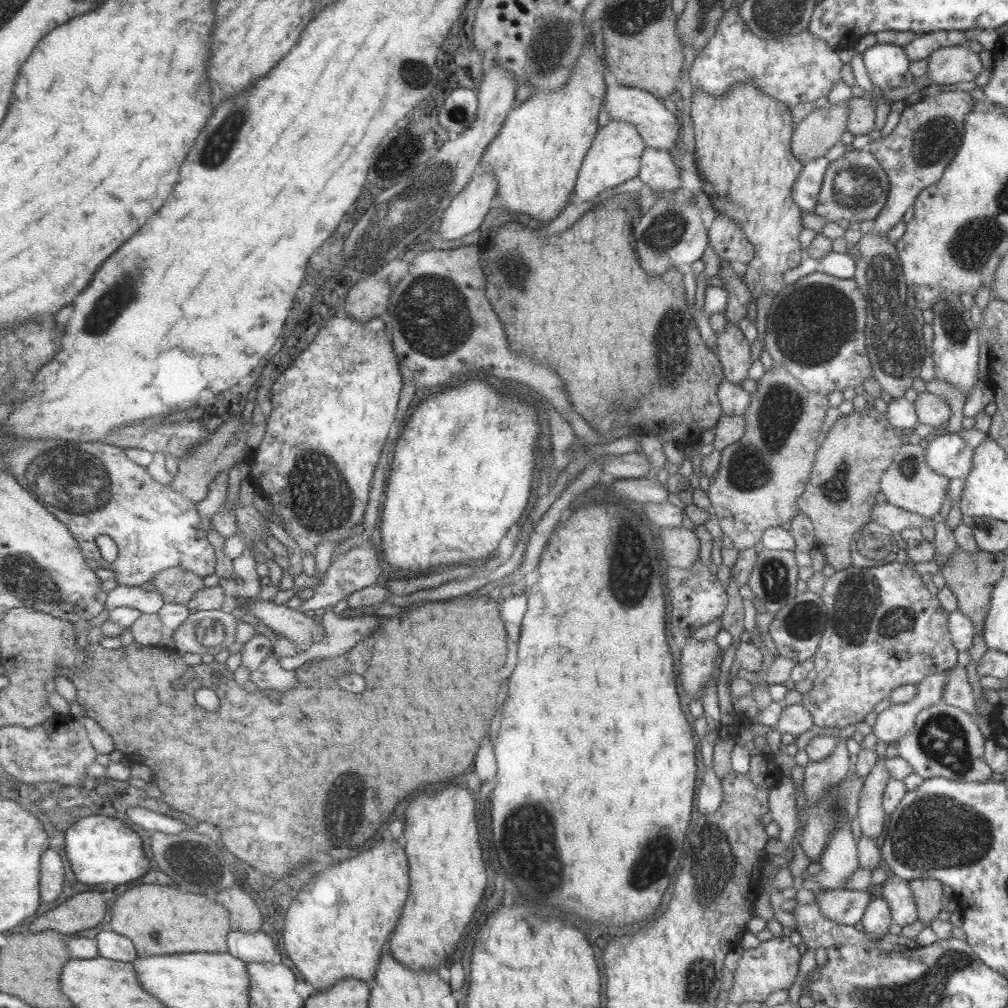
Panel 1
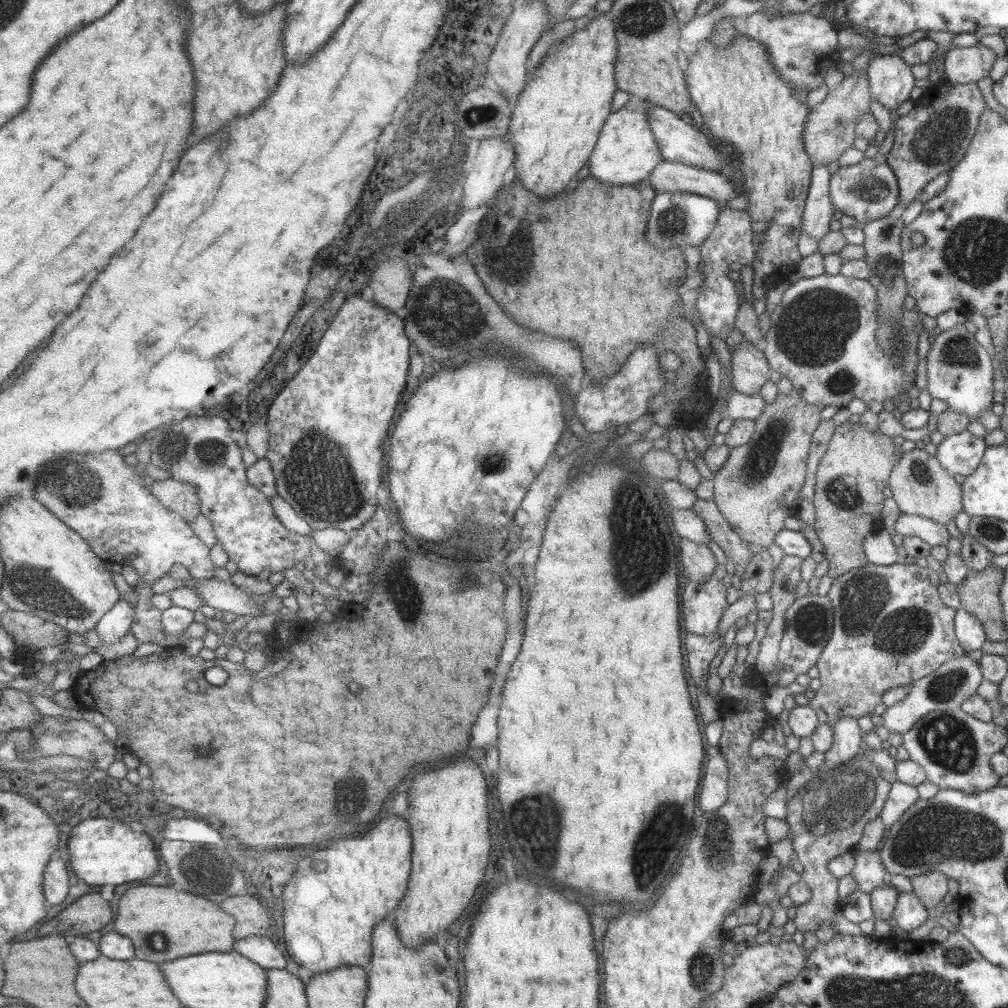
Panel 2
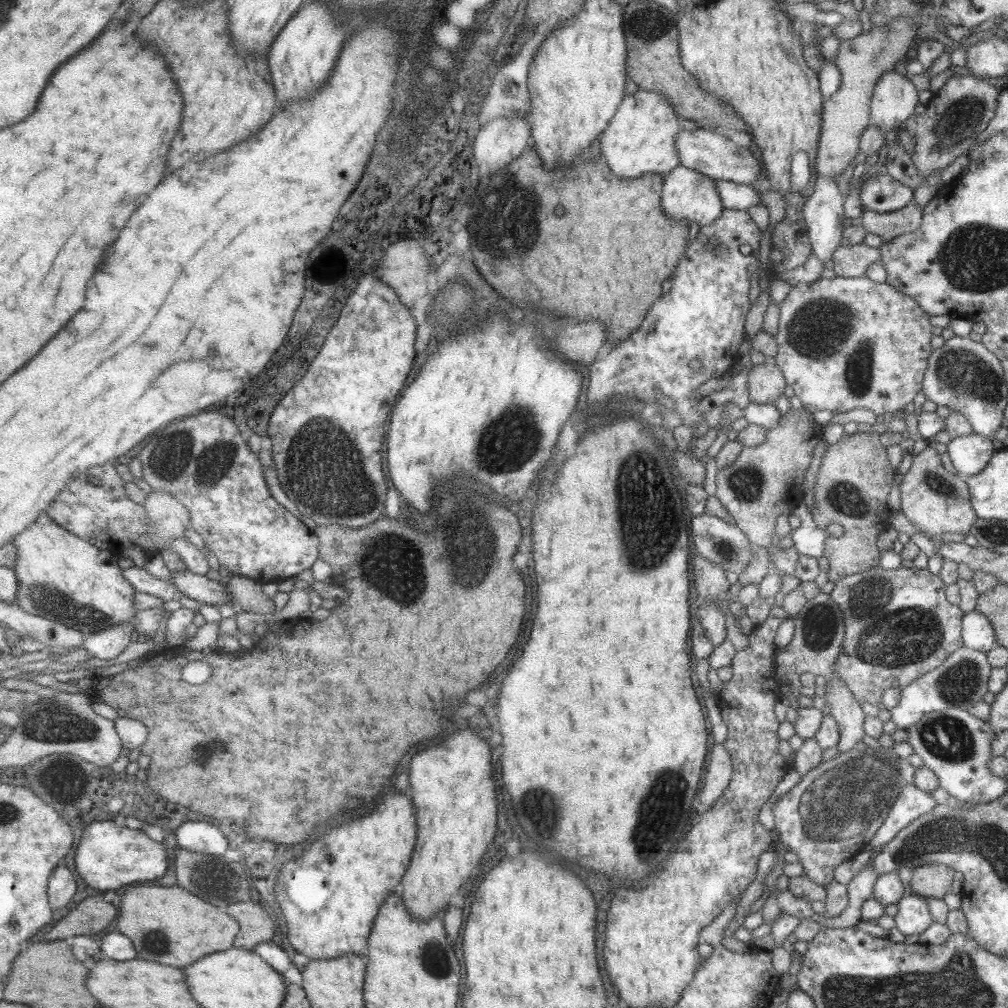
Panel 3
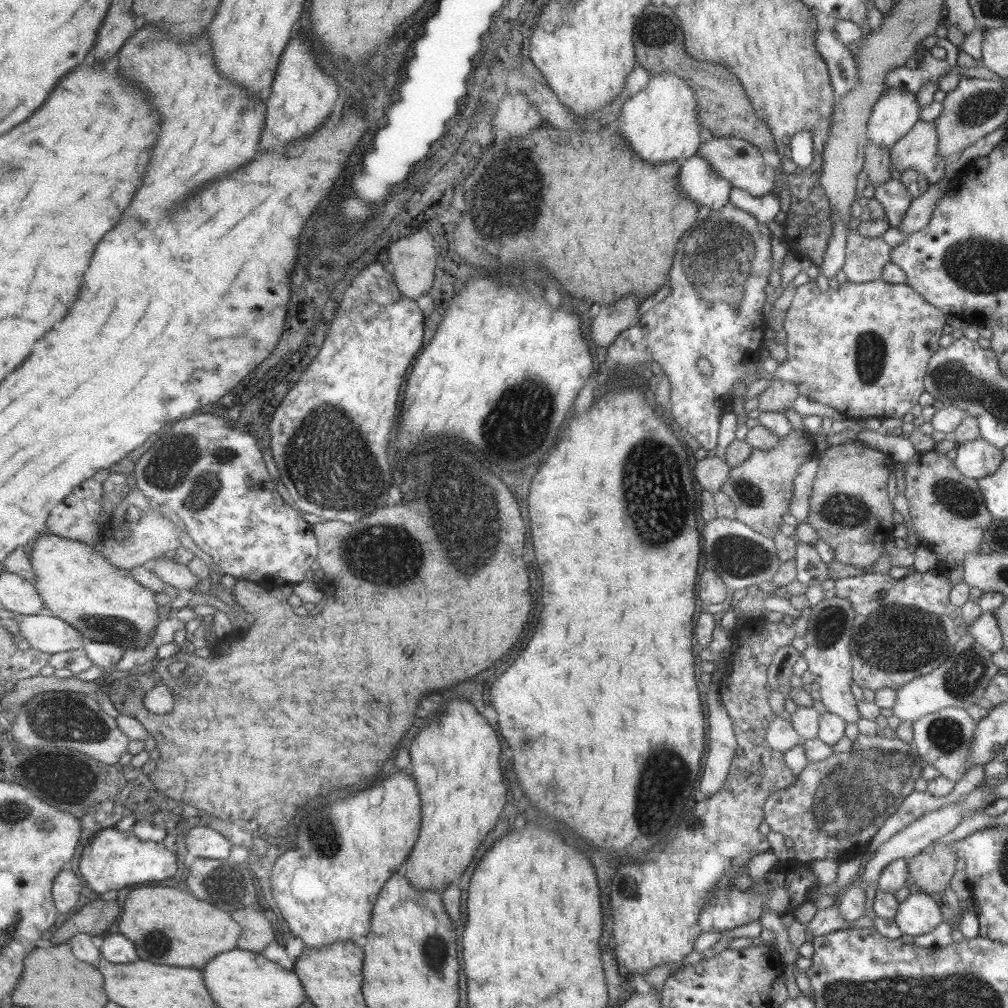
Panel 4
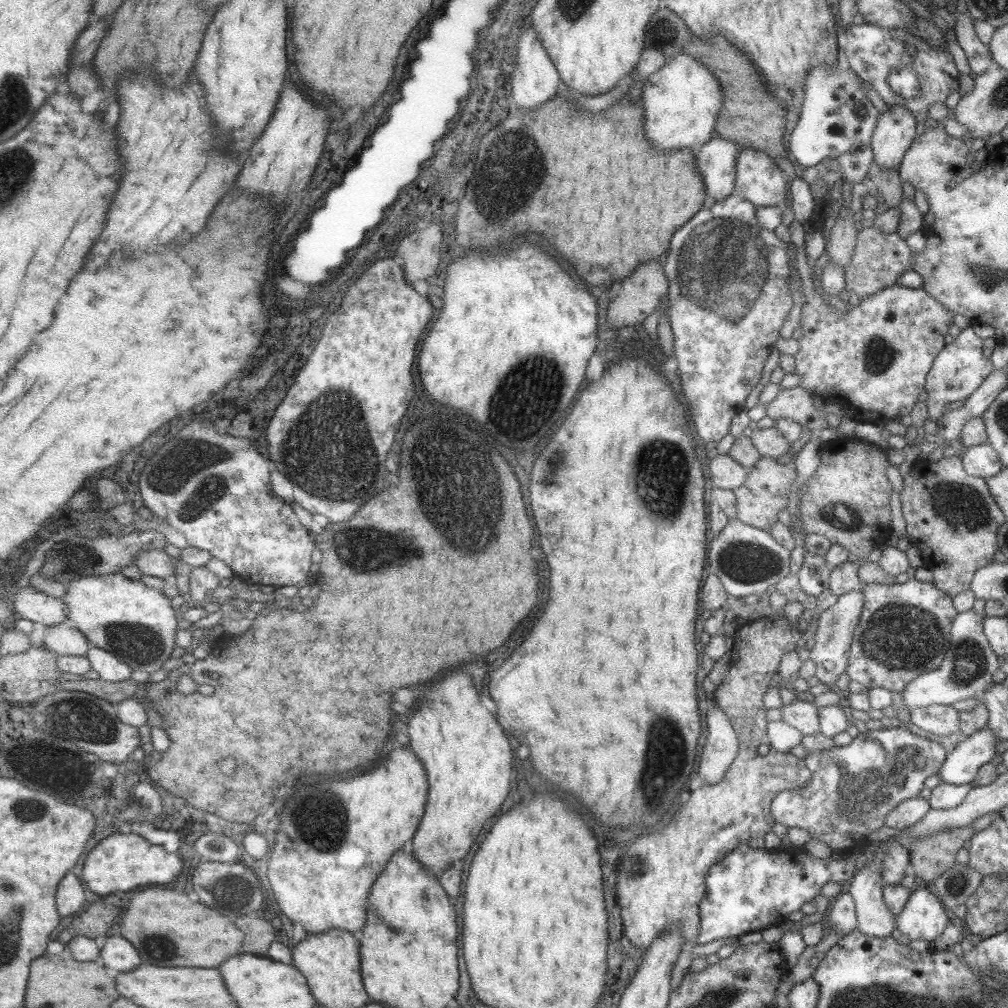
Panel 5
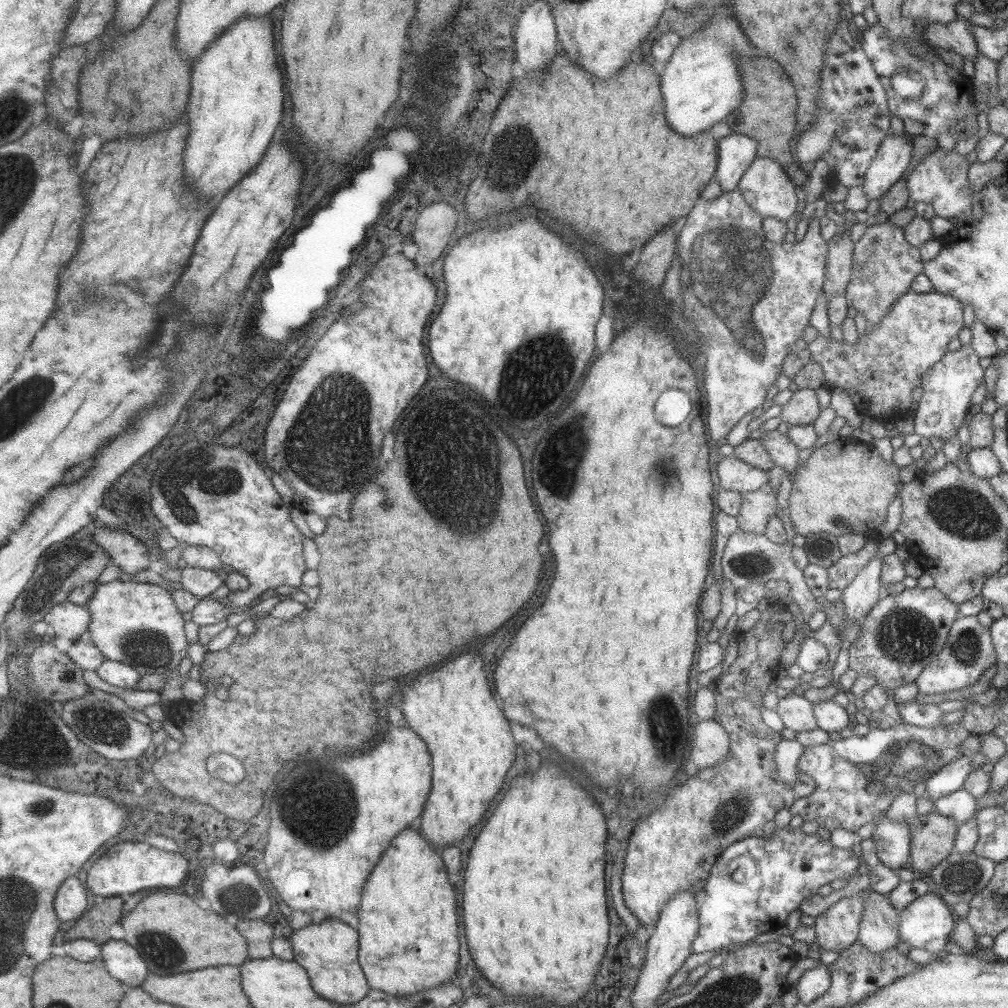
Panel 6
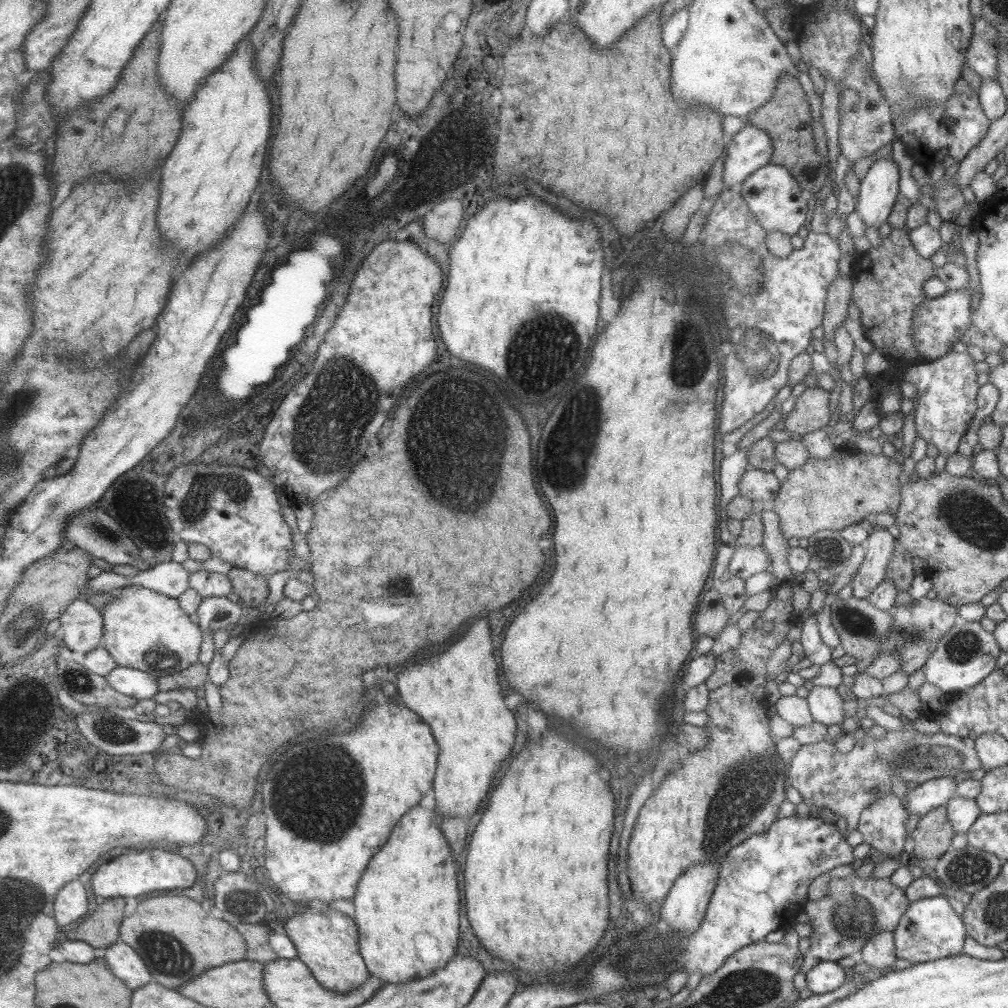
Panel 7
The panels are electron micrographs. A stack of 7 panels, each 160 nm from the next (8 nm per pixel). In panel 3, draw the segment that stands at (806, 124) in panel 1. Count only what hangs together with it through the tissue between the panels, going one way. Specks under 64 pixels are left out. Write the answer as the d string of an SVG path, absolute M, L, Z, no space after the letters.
M897 17L885 27L872 27L870 31L856 37L841 40L834 58L841 84L831 97L822 102L820 133L817 139L816 157L813 162L817 176L830 178L834 182L843 169L853 164L853 157L859 152L859 137L870 122L870 98L875 82L883 72L889 72L905 52L915 37L917 23L907 17Z

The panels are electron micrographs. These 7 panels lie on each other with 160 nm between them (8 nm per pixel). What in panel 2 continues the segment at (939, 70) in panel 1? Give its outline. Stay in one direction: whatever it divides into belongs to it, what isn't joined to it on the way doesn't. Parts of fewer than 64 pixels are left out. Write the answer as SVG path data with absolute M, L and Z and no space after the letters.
M981 43L968 47L950 47L943 59L943 79L952 84L977 83L988 76L995 53Z

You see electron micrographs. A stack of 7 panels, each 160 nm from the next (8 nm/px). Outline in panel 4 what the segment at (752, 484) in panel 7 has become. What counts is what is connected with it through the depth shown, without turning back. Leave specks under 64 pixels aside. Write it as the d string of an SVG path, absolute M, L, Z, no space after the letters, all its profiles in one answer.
M709 455L701 460L696 460L692 468L692 477L695 484L711 494L720 491L721 484L727 480L727 473L730 466L724 459Z

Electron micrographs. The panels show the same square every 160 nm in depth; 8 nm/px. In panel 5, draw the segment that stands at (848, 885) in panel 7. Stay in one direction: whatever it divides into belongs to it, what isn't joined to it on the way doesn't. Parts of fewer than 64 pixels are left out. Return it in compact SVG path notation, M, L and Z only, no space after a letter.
M839 893L833 898L827 910L825 920L837 936L851 934L858 926L852 897L849 893Z

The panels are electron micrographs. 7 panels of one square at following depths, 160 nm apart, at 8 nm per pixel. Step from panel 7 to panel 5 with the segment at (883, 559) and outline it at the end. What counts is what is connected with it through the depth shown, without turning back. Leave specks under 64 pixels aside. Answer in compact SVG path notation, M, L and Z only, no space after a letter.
M846 592L837 597L836 602L825 609L818 617L814 633L814 644L810 649L810 658L815 665L815 678L831 688L842 672L846 671L849 649L853 640L853 631L857 626L862 609L862 592Z

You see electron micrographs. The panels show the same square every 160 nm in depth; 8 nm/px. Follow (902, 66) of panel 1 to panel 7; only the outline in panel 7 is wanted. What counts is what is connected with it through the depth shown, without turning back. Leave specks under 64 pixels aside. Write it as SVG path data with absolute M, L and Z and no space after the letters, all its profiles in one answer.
M877 158L860 180L854 212L867 227L877 230L887 222L898 193L898 164L891 158Z

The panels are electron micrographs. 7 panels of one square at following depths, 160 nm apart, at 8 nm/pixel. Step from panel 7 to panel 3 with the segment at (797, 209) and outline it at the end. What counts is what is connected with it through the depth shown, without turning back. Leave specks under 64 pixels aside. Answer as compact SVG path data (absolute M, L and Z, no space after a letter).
M698 128L693 131L679 129L674 138L674 147L679 165L700 172L711 179L749 185L762 170L759 158L756 154L751 155L749 147L739 146L724 135L719 136L704 129Z

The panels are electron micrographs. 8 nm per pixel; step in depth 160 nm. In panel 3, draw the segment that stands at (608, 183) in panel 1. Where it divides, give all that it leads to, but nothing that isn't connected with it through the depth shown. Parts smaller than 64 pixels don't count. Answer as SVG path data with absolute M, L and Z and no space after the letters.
M637 89L621 99L615 114L602 130L600 156L605 159L607 168L619 178L637 178L649 172L665 175L679 165L674 138L681 129L680 120L664 96Z

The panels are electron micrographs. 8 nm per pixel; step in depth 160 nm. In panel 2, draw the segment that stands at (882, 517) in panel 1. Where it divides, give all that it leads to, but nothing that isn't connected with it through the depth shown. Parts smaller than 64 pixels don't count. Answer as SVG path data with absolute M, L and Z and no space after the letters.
M899 513L894 522L894 531L903 537L907 535L921 538L929 546L944 545L950 538L945 525L939 524L930 518L923 518L917 515Z

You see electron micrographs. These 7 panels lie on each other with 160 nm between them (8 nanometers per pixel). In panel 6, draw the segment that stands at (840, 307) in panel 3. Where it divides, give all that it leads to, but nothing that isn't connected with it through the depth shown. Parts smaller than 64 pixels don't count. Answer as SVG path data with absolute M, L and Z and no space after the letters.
M909 289L897 297L876 327L866 324L866 335L859 335L855 344L849 344L843 339L837 343L831 337L818 334L813 341L806 344L806 348L809 350L810 360L817 363L822 370L822 380L826 388L843 388L856 412L862 417L874 419L881 424L893 422L897 414L909 408L913 388L920 386L921 377L945 354L947 343L956 338L957 332L963 328L962 308L963 304L951 296L935 291L918 293Z

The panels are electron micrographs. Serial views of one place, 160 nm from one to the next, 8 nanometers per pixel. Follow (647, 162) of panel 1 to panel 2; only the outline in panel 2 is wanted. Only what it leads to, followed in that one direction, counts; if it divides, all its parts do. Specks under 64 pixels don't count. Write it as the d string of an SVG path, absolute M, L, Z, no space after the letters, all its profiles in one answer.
M665 159L650 170L647 178L657 193L689 192L717 202L729 201L733 194L732 181L727 181L721 173Z

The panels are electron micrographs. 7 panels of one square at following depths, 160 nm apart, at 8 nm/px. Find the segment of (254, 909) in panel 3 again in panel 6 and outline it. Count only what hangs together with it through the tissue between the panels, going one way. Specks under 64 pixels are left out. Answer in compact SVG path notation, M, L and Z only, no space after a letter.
M243 919L238 921L236 928L248 939L250 959L275 957L273 942L275 928L261 919Z

